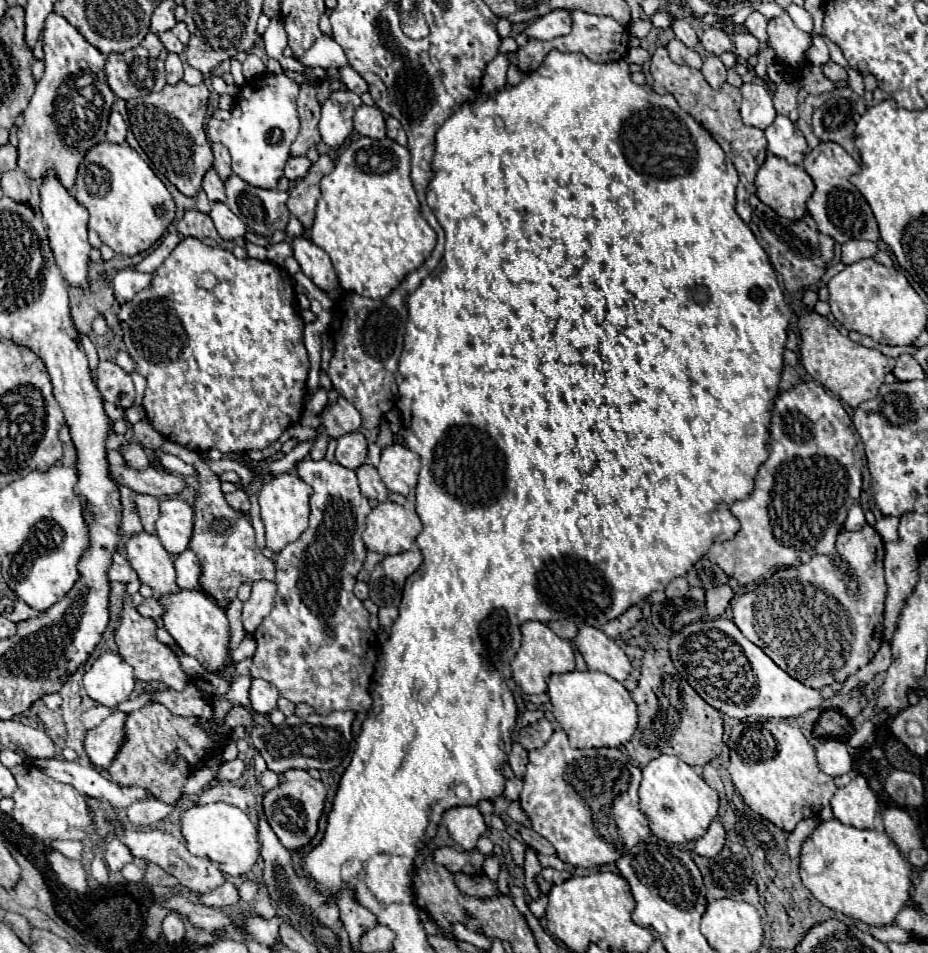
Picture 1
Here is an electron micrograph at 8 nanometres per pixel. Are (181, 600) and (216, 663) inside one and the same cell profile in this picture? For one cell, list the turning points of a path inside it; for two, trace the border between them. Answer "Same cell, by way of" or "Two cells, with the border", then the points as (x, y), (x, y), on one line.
Same cell, by way of (198, 631)

